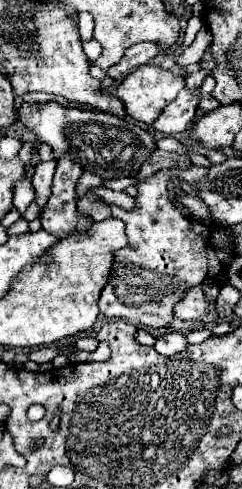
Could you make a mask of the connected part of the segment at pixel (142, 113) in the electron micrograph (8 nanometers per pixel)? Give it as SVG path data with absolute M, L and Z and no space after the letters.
M140 66L134 72L130 72L122 84L116 88L116 96L122 100L122 104L126 106L126 114L132 116L138 122L144 124L152 124L154 118L160 116L160 110L164 110L164 106L168 106L168 102L172 102L172 98L176 98L176 94L184 88L184 80L176 78L170 70L162 70L160 66Z

